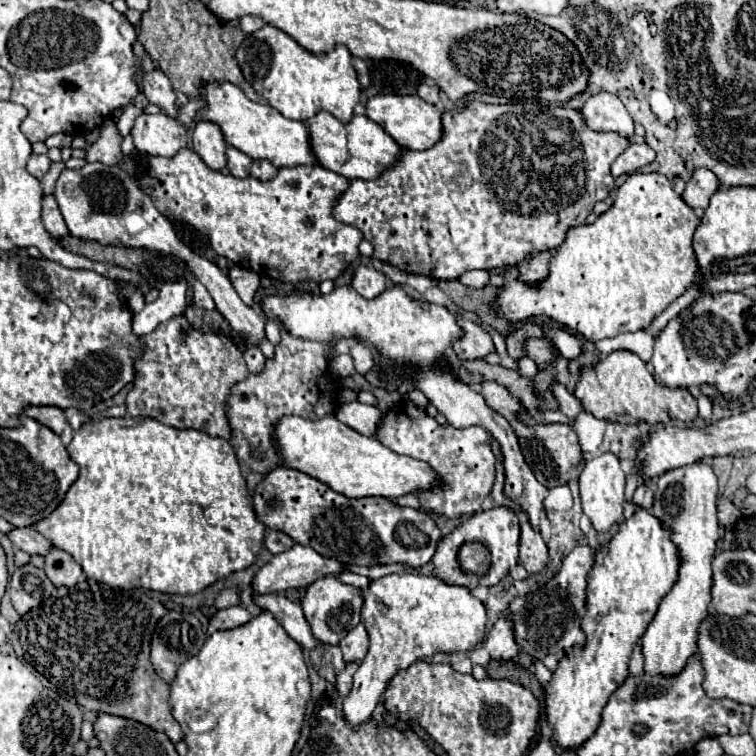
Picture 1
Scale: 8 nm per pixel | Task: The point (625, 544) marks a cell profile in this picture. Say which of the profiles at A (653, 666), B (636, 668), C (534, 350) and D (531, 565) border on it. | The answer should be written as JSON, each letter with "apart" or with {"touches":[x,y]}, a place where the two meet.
{"A":{"touches":[677,569]},"B":{"touches":[629,659]},"C":"apart","D":"apart"}

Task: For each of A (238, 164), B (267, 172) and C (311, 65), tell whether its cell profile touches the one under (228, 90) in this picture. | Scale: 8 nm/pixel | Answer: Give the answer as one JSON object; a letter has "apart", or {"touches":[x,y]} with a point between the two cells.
{"A":{"touches":[242,151]},"B":{"touches":[267,160]},"C":{"touches":[282,114]}}

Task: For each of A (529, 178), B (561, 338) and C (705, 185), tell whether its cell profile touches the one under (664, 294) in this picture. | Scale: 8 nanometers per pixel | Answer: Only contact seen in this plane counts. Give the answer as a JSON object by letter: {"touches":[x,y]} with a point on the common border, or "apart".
{"A":{"touches":[566,231]},"B":{"touches":[567,329]},"C":{"touches":[685,202]}}

